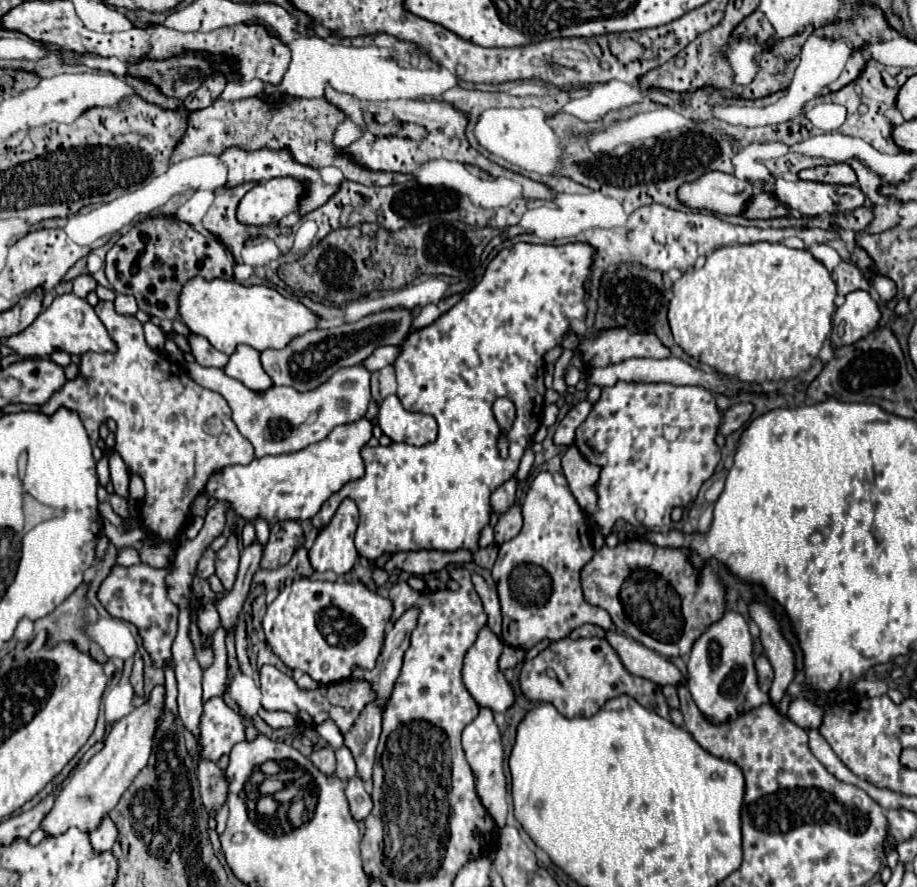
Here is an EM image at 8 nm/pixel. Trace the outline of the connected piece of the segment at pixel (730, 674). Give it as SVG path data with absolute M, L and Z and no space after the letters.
M727 610L721 620L711 624L699 636L699 640L693 644L687 670L687 688L695 704L701 708L703 716L713 724L733 720L761 704L771 702L769 694L763 692L757 682L757 670L753 660L753 636L749 634L749 624L735 610Z

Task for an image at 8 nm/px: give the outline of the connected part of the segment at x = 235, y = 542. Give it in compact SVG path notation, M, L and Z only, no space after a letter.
M231 532L227 544L217 552L215 558L215 568L217 568L217 576L221 578L225 590L233 588L235 576L237 576L237 568L239 568L239 534Z

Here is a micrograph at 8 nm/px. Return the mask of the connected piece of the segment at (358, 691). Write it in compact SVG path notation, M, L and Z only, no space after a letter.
M263 666L261 668L261 692L263 692L261 706L265 710L285 710L295 716L297 716L297 712L305 710L305 712L309 712L309 716L313 718L315 724L331 718L339 726L339 730L345 734L353 726L353 722L357 720L363 706L367 702L373 701L375 694L371 685L366 681L353 678L344 681L347 682L333 682L333 684L321 686L317 690L301 690L293 678L279 672L275 666Z

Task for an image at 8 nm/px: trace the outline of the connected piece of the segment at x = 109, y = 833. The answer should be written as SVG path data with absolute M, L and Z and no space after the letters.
M105 818L101 822L101 826L89 834L91 838L91 846L97 854L103 854L103 852L109 852L115 838L117 838L117 828L113 828L113 822L109 818Z

